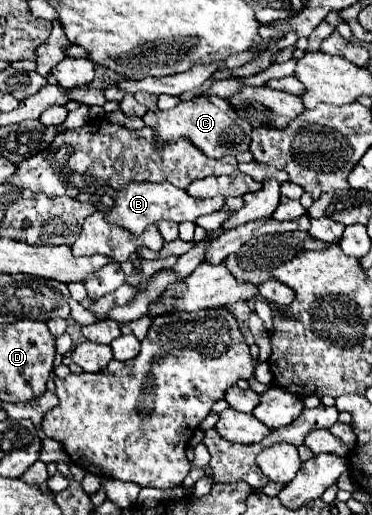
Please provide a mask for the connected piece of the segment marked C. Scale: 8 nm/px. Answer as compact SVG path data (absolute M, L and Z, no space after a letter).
M198 97L190 101L180 101L174 109L146 113L144 123L156 131L158 147L162 143L174 143L176 139L188 139L210 159L222 159L226 155L238 155L248 151L252 127L236 115L228 101L222 97Z

